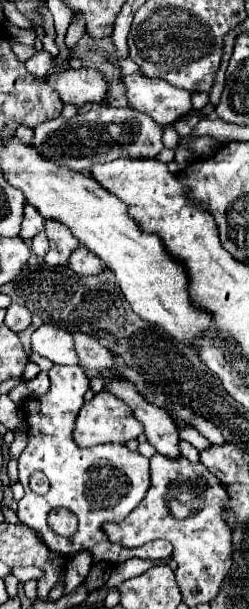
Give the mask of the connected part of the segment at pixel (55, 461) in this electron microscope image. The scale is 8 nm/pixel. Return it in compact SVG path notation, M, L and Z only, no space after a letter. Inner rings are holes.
M53 366L49 370L49 380L51 386L47 390L47 394L43 394L41 398L25 398L23 400L23 416L25 416L25 424L27 424L27 446L19 456L19 480L25 486L25 496L19 500L19 508L17 508L17 516L21 522L25 522L27 526L33 526L35 530L41 530L45 542L49 546L53 546L53 550L61 550L63 554L77 554L79 550L89 550L97 560L105 560L105 562L125 562L127 558L143 558L143 560L159 560L159 558L167 558L173 552L173 546L169 546L169 542L165 540L153 540L147 542L145 546L139 548L125 548L125 546L117 546L111 544L107 534L103 532L103 524L107 522L121 522L145 496L145 492L149 490L149 458L141 456L139 452L131 452L125 444L101 444L101 446L91 446L91 448L79 448L73 438L73 422L77 416L77 410L81 410L83 406L83 396L89 390L89 380L85 378L83 370L77 366ZM35 470L41 470L49 482L51 482L51 490L45 496L37 496L35 492L29 490L29 474L33 474ZM49 508L69 508L71 512L77 514L79 518L79 530L73 538L59 538L55 536L49 528L47 528L47 514Z

